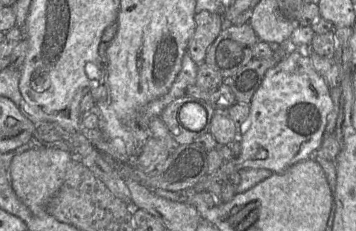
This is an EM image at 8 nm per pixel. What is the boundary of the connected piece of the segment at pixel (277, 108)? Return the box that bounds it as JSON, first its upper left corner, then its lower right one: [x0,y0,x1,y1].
[239,51,333,174]

